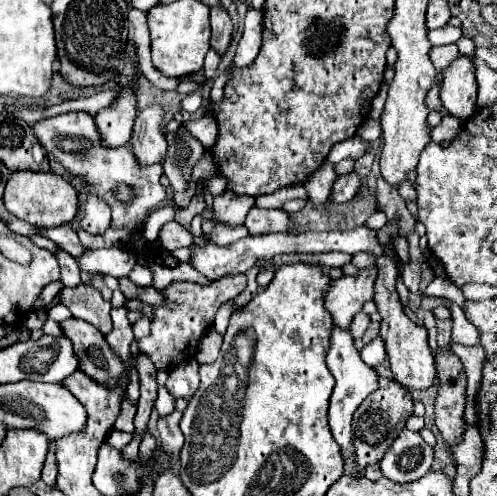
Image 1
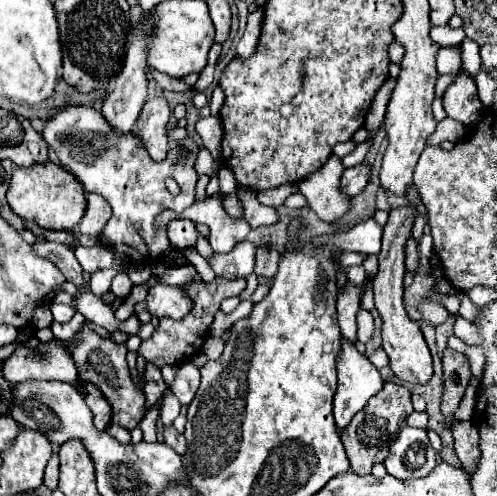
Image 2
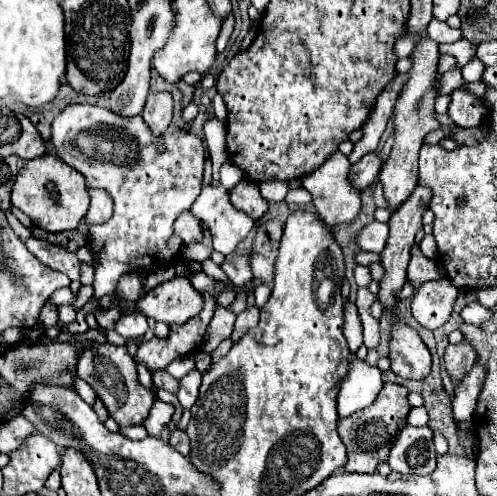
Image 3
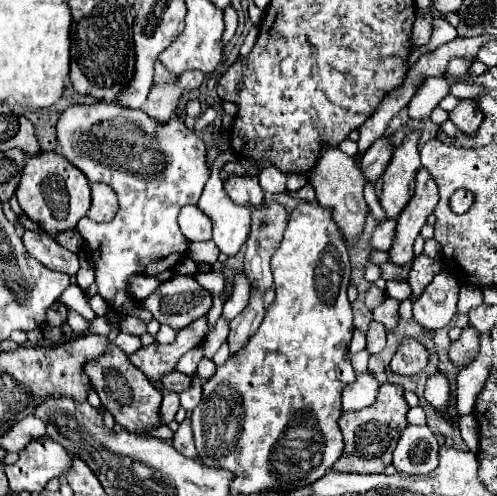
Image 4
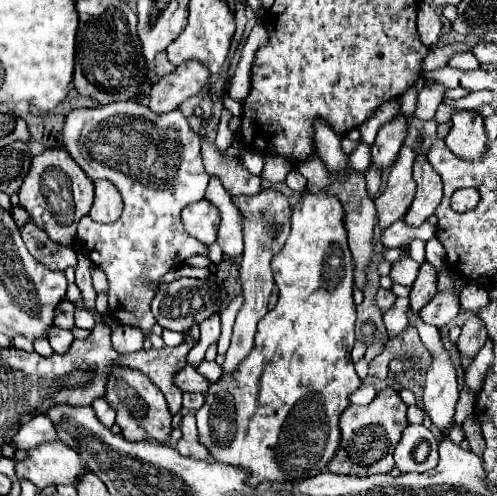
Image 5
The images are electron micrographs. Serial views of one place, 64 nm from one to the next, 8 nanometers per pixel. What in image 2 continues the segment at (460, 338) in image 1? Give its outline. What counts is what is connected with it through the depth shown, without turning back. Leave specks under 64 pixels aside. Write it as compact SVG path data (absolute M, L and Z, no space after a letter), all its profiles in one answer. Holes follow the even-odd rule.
M456 314L454 336L458 336L458 338L460 338L462 342L466 342L466 344L480 344L480 336L478 336L476 324L472 324L470 320L462 318L460 314Z

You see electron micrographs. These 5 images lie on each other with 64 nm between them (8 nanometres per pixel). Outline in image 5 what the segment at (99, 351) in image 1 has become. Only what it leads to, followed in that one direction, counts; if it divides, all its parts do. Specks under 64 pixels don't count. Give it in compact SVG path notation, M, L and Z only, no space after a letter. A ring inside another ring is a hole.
M120 364L110 366L110 374L106 378L106 402L116 412L116 424L122 428L122 436L128 440L158 440L168 442L172 416L168 412L164 394L154 386L142 372L134 368L124 368Z

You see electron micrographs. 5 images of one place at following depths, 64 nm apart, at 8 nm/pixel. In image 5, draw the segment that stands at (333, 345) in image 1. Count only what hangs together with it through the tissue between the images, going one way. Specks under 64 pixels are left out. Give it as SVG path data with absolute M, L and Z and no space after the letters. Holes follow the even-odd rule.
M362 382L360 388L358 388L358 392L352 392L352 396L350 396L348 400L350 400L350 404L354 404L354 406L366 406L366 404L370 404L374 398L376 398L374 386Z

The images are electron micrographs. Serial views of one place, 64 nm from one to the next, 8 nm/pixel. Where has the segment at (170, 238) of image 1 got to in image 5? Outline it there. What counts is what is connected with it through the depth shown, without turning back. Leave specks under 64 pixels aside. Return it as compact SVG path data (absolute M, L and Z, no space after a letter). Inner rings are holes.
M206 200L188 204L182 210L182 224L184 230L194 236L196 240L200 240L202 244L212 244L216 240L216 226L218 226L220 218L218 218L218 210L208 204Z

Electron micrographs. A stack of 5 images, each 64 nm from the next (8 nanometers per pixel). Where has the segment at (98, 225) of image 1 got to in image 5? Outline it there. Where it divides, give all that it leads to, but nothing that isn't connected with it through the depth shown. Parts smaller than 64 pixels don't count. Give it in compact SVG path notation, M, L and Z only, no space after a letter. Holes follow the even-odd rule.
M94 180L94 204L90 210L90 218L94 222L114 222L122 214L122 198L114 184L108 180Z

